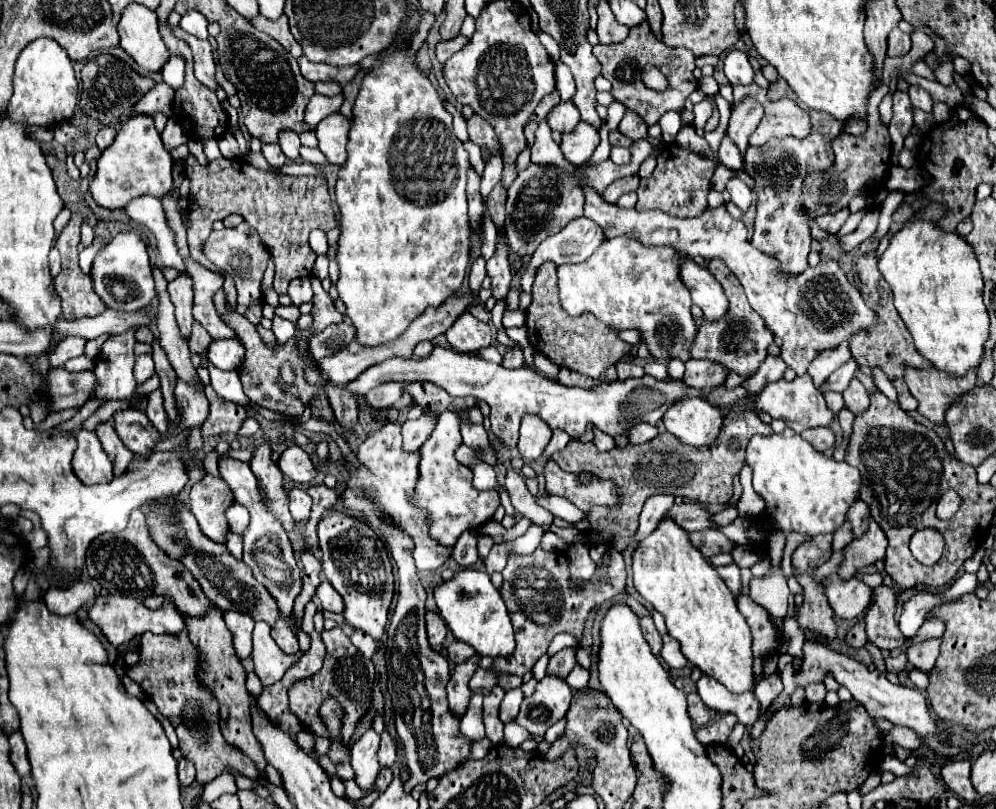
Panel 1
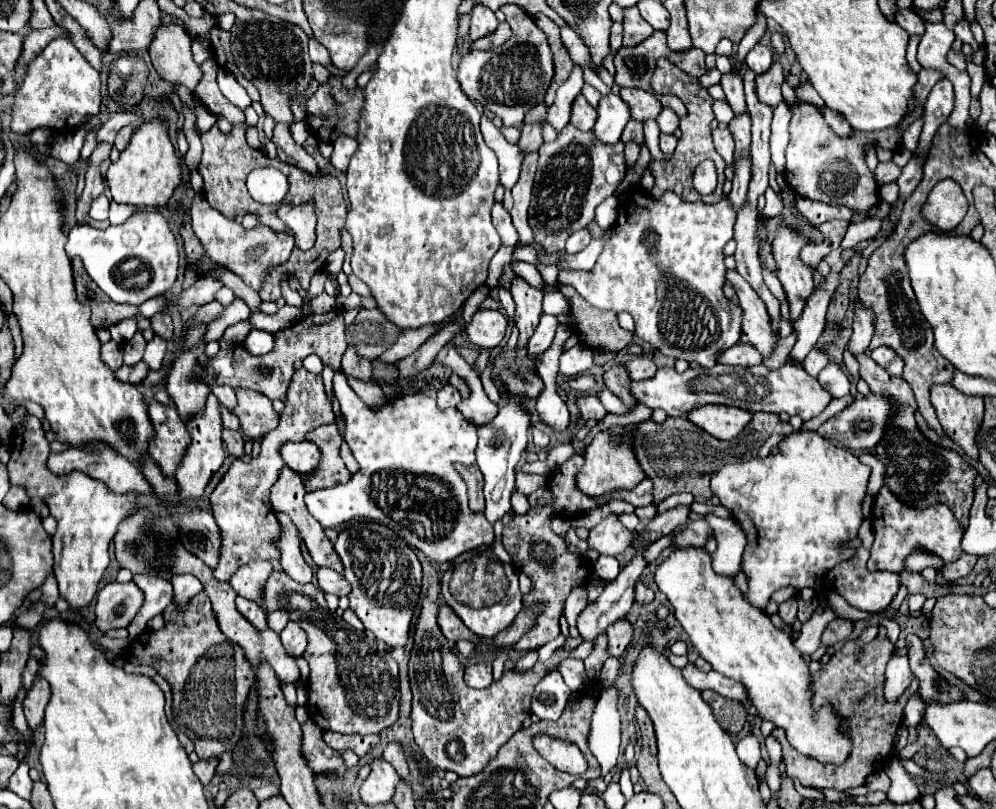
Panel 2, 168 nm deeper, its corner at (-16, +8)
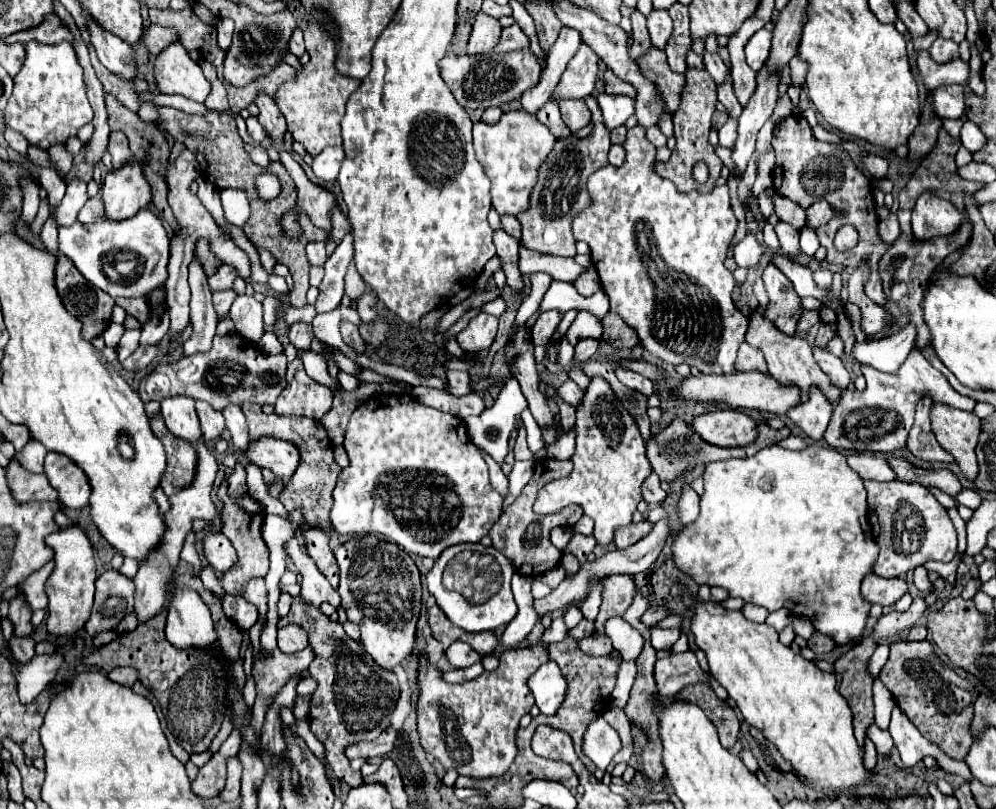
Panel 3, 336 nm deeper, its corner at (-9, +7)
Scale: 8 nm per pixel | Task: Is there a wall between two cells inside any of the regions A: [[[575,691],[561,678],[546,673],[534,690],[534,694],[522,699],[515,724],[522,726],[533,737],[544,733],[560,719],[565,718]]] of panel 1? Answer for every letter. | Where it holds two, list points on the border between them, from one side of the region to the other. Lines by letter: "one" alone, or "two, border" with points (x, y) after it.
A: one

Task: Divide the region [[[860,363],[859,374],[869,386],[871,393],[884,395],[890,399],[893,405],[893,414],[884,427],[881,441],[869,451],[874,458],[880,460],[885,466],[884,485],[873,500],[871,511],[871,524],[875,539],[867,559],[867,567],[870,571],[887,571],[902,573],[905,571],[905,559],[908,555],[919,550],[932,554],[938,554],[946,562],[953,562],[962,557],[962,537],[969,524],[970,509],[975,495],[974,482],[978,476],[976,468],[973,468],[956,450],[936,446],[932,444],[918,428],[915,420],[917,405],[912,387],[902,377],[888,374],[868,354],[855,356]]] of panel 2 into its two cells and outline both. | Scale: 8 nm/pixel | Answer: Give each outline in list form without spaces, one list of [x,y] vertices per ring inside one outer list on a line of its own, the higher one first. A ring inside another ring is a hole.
[[[868,354],[855,357],[860,363],[860,377],[865,380],[871,393],[884,395],[893,405],[893,414],[884,427],[881,441],[869,451],[885,466],[884,485],[900,502],[915,507],[915,510],[921,511],[937,504],[945,504],[955,514],[961,528],[967,528],[975,495],[974,482],[979,477],[976,468],[968,464],[956,450],[936,446],[920,432],[914,418],[917,411],[915,396],[908,382],[902,377],[888,374]]]
[[[886,485],[879,490],[873,500],[871,524],[875,539],[867,559],[870,571],[887,571],[902,573],[905,571],[905,559],[919,550],[938,554],[946,562],[953,562],[962,557],[962,537],[965,529],[961,528],[955,514],[945,504],[937,504],[926,510],[915,510],[915,507],[904,505],[892,494]]]

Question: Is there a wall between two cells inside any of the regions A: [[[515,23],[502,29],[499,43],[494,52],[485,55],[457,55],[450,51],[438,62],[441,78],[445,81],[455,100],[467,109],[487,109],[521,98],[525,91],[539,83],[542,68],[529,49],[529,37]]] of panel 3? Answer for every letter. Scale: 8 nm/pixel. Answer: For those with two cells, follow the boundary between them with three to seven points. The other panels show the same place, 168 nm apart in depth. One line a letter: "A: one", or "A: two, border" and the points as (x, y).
A: two, border (528, 48), (511, 51), (494, 52)

